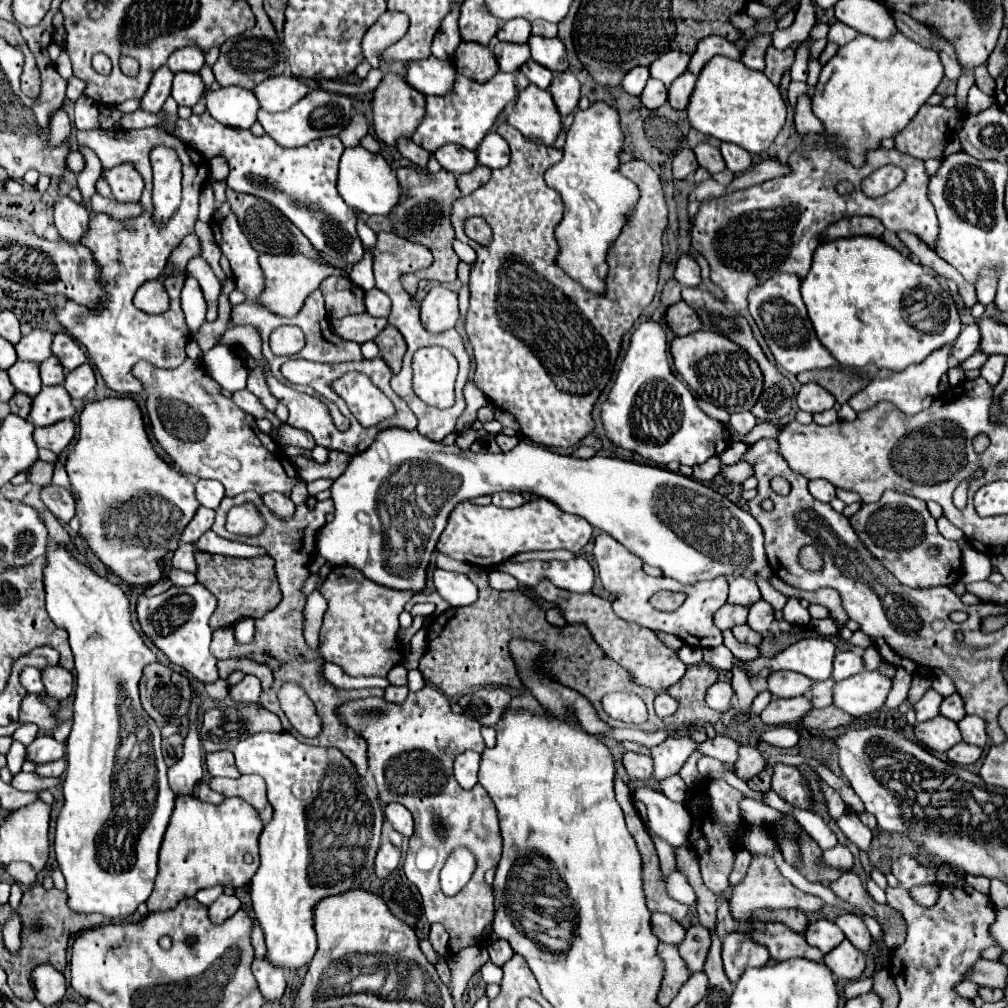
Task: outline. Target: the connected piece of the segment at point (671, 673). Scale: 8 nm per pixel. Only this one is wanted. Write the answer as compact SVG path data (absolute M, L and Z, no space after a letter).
M543 580L533 592L539 598L543 598L545 602L559 606L569 624L577 624L577 622L585 624L589 628L589 632L593 634L593 638L599 642L599 646L605 650L605 654L609 658L613 658L617 664L621 664L623 668L627 668L633 674L635 682L641 682L641 684L657 690L659 694L655 698L655 712L659 718L671 716L677 710L677 700L673 700L667 692L661 692L661 690L679 682L681 676L685 674L687 666L679 660L679 656L673 648L665 646L659 640L659 636L651 628L621 620L619 616L615 616L611 602L607 598L601 598L601 596L595 598L595 594L573 594L573 592L567 592L567 590L553 586L549 580Z

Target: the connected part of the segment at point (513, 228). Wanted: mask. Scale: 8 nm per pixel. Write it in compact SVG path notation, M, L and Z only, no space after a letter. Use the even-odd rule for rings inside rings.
M507 122L497 126L497 134L501 134L511 148L509 166L493 170L493 176L485 186L477 188L469 196L455 200L457 204L451 208L451 226L455 228L457 240L469 244L477 252L477 260L475 264L471 264L469 278L471 304L465 314L465 332L475 354L473 384L491 402L495 402L493 406L511 412L519 422L521 432L535 444L571 448L593 432L595 422L591 418L591 412L601 390L607 386L613 374L621 340L655 296L659 266L663 258L661 236L667 228L667 204L659 176L643 160L633 160L621 166L621 174L625 174L639 186L641 198L631 220L621 230L621 236L611 246L611 252L607 256L607 294L591 294L567 274L559 272L559 268L555 266L559 246L553 232L563 216L563 200L555 190L547 188L543 174L549 166L561 160L561 150L527 140L517 128L509 126ZM467 216L481 216L493 228L493 242L489 246L479 246L471 238L467 238L467 234L463 232L463 220Z

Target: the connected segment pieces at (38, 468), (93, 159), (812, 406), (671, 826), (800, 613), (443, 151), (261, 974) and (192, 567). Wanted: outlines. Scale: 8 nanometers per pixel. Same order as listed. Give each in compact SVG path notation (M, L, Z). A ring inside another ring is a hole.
M37 460L33 466L31 466L31 472L27 472L29 476L29 482L43 488L47 484L51 484L51 476L53 476L53 468L55 464L53 462L43 462L43 460Z
M81 146L79 151L83 154L87 166L85 166L85 170L79 174L77 182L79 182L81 196L83 196L83 208L87 208L87 210L89 210L89 216L93 218L95 212L91 210L91 196L95 194L95 184L97 184L99 174L101 174L101 162L99 162L99 158L95 156L95 152L88 147Z
M803 384L797 394L797 408L805 410L809 414L825 412L825 410L833 408L833 404L835 404L835 398L817 384Z
M639 786L635 790L637 800L647 804L647 816L651 830L665 838L673 848L687 844L687 836L691 832L691 812L687 812L685 804L677 804L665 798L661 792L655 792L647 786Z
M793 596L787 600L787 604L785 604L785 608L783 608L783 618L785 618L789 624L799 624L799 626L807 626L809 620L811 620L807 608L803 608L803 606L799 604L799 598L793 598Z
M447 144L435 152L437 162L447 170L453 172L455 176L467 174L477 166L477 156L475 152L467 148L459 148L459 144Z
M267 958L253 960L253 976L259 984L259 990L265 1000L279 1000L285 992L285 974L283 968L275 968Z
M181 544L177 552L173 554L171 565L173 568L183 569L185 571L197 571L197 562L195 562L195 546L193 544Z

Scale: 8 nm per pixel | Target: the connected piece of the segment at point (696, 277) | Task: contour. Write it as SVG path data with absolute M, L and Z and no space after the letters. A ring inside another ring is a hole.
M681 254L681 258L677 260L675 280L679 280L683 286L699 286L701 284L699 264L689 254Z

